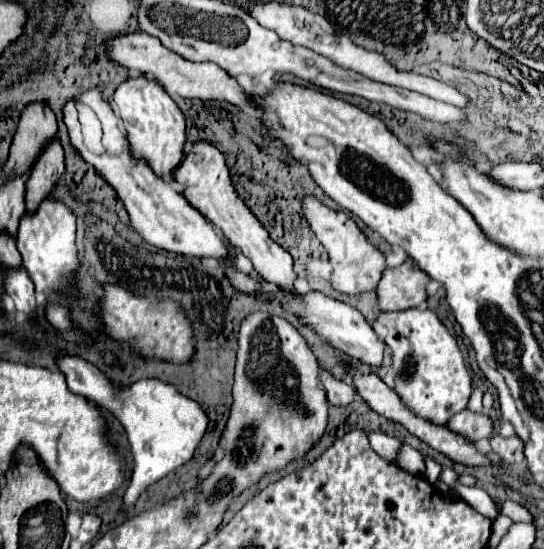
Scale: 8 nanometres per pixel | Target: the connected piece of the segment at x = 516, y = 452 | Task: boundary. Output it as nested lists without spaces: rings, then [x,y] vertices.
[[[493,435],[491,439],[491,451],[501,459],[507,461],[511,465],[519,465],[523,463],[525,455],[523,455],[523,441],[515,435],[515,437],[501,437],[501,435]]]

